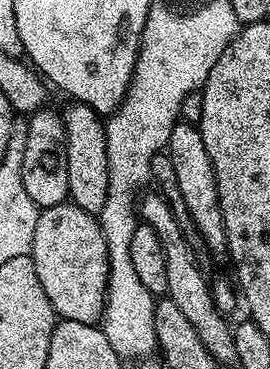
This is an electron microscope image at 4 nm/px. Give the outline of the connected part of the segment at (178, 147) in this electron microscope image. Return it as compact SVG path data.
M183 121L175 123L164 151L165 154L170 154L170 167L174 170L174 183L178 186L178 195L182 198L182 203L186 206L199 237L206 242L206 247L212 254L225 256L226 230L220 209L218 182L212 169L212 157L208 157L208 149L204 149L201 130L192 123Z

